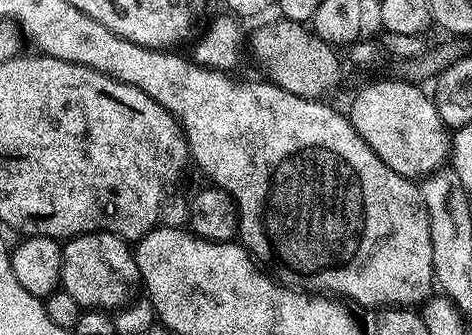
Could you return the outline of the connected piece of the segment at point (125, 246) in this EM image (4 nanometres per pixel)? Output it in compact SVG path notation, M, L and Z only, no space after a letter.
M77 234L62 247L62 280L61 289L76 300L84 308L97 308L107 312L131 301L130 286L138 286L138 265L134 259L131 243L125 238L117 238L114 234Z

